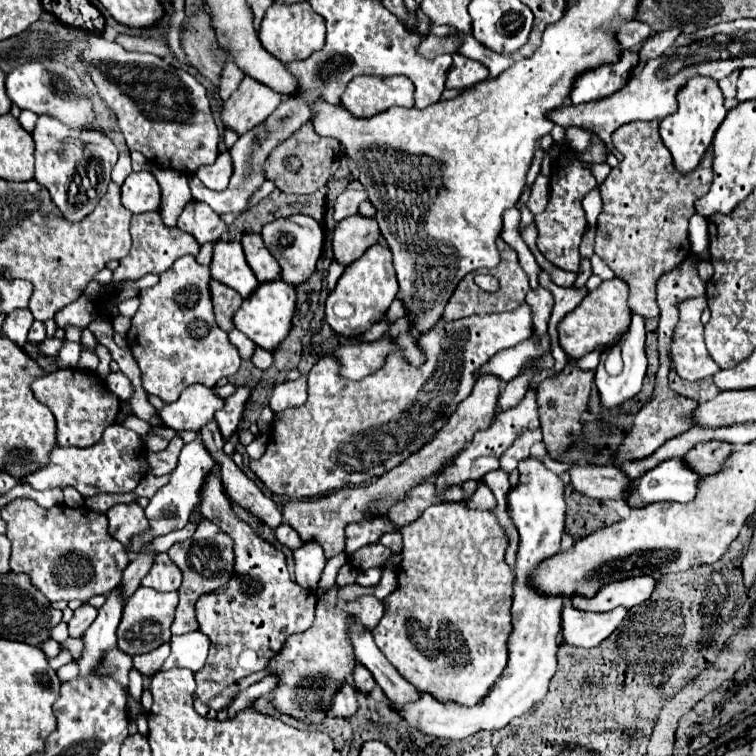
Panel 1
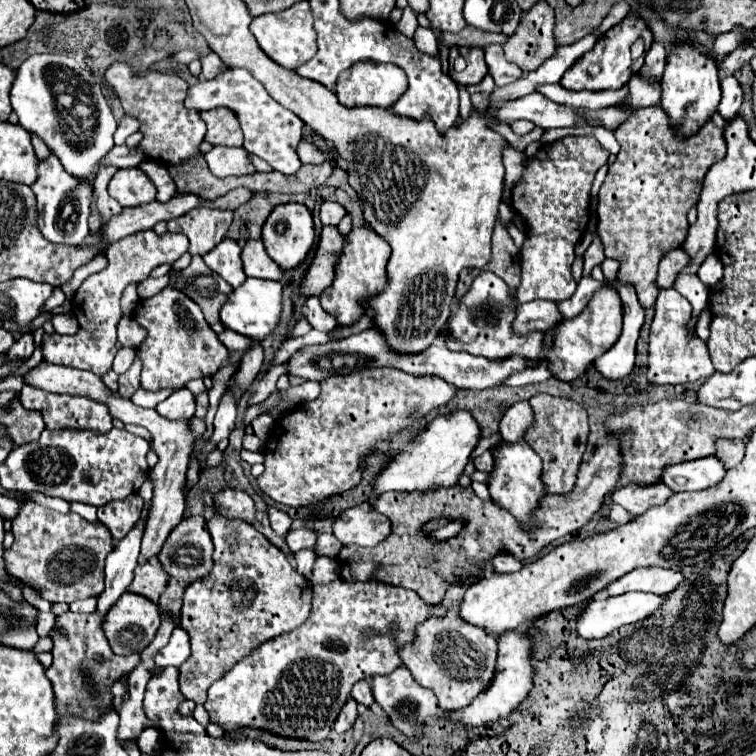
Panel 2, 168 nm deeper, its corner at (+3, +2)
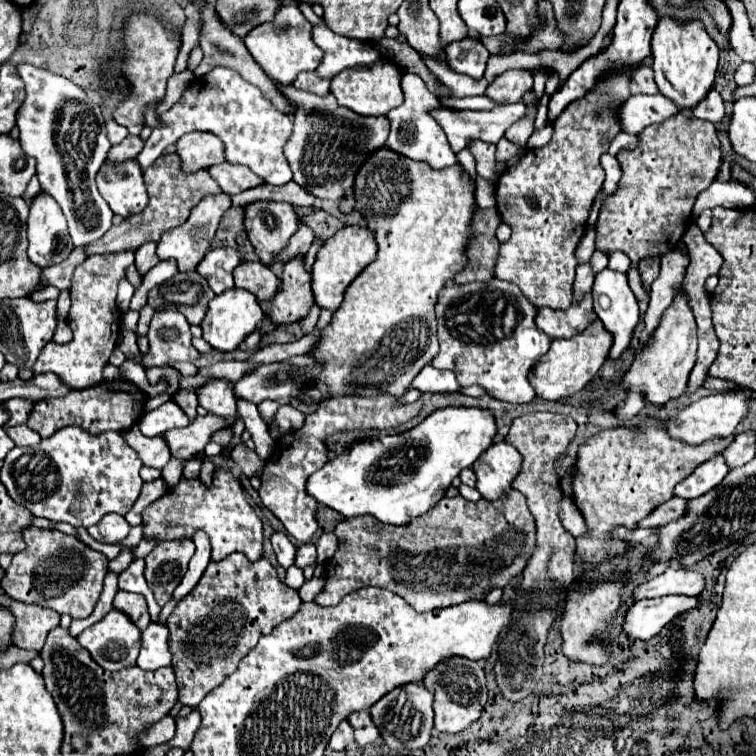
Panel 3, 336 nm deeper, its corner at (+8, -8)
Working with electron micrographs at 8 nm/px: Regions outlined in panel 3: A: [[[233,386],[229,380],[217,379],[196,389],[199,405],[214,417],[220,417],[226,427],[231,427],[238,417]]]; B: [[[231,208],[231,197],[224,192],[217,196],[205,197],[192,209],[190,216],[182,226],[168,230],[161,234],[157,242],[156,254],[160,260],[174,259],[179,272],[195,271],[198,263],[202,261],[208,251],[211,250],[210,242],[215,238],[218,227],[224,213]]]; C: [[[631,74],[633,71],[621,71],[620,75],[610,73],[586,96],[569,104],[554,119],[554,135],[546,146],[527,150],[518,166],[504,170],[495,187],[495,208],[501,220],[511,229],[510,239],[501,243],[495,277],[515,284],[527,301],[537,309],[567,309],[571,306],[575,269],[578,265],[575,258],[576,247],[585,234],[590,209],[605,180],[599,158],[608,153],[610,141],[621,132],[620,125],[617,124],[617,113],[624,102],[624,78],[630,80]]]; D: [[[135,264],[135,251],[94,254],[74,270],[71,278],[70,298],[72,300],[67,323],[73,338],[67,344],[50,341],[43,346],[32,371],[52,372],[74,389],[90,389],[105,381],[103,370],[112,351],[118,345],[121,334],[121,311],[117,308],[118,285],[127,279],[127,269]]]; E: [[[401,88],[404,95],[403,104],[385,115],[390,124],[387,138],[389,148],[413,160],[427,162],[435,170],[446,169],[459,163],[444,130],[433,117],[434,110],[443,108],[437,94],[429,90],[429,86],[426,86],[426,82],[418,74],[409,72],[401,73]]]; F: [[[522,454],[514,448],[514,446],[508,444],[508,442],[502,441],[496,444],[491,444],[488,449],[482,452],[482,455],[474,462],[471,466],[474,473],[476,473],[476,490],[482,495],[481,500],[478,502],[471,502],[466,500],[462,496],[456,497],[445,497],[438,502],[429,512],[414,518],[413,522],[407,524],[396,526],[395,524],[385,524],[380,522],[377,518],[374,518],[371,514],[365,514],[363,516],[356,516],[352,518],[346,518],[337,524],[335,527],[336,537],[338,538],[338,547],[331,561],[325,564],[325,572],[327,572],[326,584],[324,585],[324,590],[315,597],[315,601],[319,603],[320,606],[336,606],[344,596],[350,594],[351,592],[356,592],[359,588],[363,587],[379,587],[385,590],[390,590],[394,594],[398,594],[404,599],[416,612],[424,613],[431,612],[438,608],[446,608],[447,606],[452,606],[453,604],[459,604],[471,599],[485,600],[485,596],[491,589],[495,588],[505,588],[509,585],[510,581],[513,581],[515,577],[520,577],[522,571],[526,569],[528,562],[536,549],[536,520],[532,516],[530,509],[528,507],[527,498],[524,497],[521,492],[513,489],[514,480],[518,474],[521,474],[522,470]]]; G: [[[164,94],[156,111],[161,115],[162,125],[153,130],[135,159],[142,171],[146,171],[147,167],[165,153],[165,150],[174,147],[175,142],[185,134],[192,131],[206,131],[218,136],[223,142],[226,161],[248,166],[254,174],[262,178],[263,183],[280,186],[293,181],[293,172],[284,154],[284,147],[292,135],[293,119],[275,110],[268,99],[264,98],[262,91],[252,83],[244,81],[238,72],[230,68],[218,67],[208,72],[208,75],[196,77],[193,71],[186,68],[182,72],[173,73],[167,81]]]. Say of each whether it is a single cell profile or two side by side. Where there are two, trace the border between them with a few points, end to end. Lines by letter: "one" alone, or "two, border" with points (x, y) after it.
A: one
B: one
C: one
D: one
E: one
F: two, border (513, 489), (502, 500), (490, 501), (484, 497), (482, 498)
G: two, border (196, 77), (181, 96), (160, 114)

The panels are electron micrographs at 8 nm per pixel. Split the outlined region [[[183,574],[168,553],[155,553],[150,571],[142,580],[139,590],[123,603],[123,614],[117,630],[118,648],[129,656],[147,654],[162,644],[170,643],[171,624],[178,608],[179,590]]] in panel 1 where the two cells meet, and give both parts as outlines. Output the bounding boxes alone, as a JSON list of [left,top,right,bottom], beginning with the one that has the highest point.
[[141,553,182,593],[117,586,179,656]]

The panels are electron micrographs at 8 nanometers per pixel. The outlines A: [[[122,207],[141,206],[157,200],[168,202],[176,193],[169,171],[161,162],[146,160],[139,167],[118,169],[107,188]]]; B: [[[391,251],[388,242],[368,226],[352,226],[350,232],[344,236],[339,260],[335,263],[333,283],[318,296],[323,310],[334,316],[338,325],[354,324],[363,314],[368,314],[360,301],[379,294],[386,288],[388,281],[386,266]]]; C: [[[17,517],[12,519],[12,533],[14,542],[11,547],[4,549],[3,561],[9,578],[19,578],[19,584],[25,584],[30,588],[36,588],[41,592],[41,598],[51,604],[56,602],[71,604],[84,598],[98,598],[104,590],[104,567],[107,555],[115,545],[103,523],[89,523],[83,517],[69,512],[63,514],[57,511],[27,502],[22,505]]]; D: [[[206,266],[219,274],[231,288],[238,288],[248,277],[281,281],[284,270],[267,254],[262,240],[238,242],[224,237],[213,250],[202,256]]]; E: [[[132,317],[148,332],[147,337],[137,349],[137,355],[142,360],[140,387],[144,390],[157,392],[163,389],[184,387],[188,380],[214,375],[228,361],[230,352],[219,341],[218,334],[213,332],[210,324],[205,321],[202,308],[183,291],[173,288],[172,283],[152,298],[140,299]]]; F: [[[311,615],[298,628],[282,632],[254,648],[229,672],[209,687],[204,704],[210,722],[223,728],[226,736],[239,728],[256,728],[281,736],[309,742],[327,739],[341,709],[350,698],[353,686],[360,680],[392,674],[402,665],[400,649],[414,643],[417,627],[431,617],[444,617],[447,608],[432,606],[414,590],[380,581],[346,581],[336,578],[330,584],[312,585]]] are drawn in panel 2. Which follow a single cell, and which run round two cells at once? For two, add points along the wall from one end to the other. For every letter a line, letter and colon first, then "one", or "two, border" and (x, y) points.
A: two, border (138, 168), (155, 185), (156, 198)
B: one
C: one
D: two, border (242, 244), (240, 262), (243, 271), (248, 276)
E: one
F: one

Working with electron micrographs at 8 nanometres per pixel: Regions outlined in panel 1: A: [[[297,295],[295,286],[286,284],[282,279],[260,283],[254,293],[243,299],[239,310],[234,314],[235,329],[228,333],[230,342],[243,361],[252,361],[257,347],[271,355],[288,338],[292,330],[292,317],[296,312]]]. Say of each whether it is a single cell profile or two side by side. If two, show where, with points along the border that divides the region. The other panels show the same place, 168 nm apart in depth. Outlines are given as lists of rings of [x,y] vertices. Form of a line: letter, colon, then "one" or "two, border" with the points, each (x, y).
A: two, border (235, 329), (239, 329), (256, 347)

